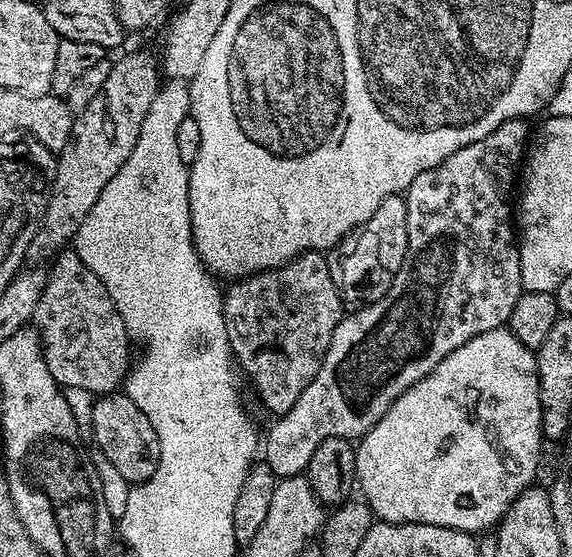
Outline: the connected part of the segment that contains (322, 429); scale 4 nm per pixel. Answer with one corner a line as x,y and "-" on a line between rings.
513,118
500,124
500,128
496,128
496,132
484,136
484,140
476,140
476,144
468,144
468,148
460,148
460,152
452,152
452,156
448,156
448,160
436,164
436,168
428,168
428,172
420,172
420,176
416,176
416,180
412,180
412,184
404,191
406,207
408,208
408,248
404,256
404,264
400,268
400,272
396,272
396,280
392,280
388,292
384,292
384,296
380,296
380,300
359,305
355,309
358,310
355,314
347,313
342,317
336,332
332,332
332,344
328,344
328,352
320,364
316,376
308,384
308,388
304,388
304,392
300,392
300,400
296,400
296,404
292,404
292,408
287,414
273,419
274,423
271,424
270,431
264,434
264,454
266,450
264,465
273,472
275,479
299,477
305,471
308,460
312,460
312,452
316,452
316,444
321,444
323,440
329,438
361,439
362,435
367,434
383,418
392,403
405,390
412,388
417,382
424,380
424,376
431,374
436,368
436,364
440,364
440,360
444,360
444,356
456,352
456,348
460,348
460,344
468,344
468,340
472,340
472,336
492,332
509,323
512,308
516,308
516,300
520,300
520,296
524,292
520,276
520,256
516,245
516,230
512,225
512,191
515,189
516,175
519,173
520,163
527,153
528,139
532,134
531,127
528,128
526,125
528,122
524,118

